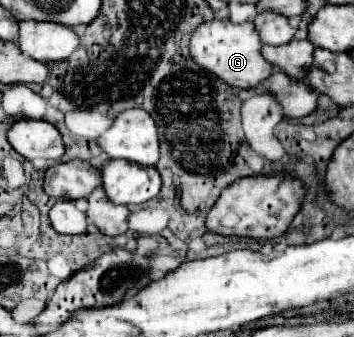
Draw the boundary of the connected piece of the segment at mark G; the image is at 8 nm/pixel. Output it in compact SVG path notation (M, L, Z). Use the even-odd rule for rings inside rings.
M230 19L202 23L190 41L190 55L200 67L240 89L254 89L272 75L272 63L262 57L262 41L250 21L242 25L236 25Z

